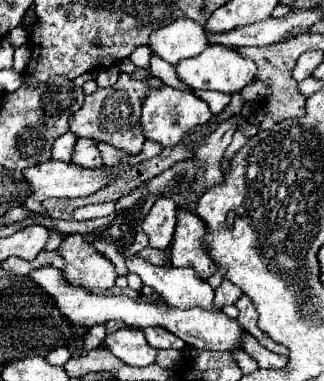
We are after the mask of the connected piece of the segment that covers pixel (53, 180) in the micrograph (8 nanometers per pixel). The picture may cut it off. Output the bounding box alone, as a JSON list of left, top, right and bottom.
[23,159,111,213]

